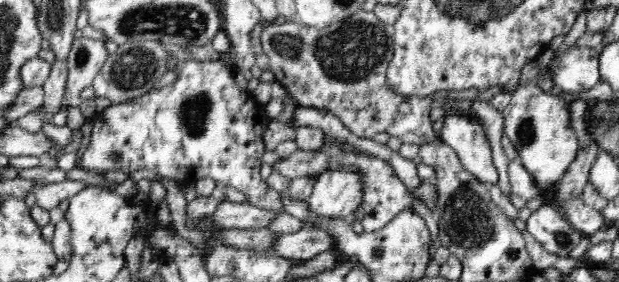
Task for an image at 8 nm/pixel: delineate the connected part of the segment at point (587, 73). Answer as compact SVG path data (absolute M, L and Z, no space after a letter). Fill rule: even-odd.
M576 46L561 57L553 79L569 94L587 91L599 83L599 51Z

